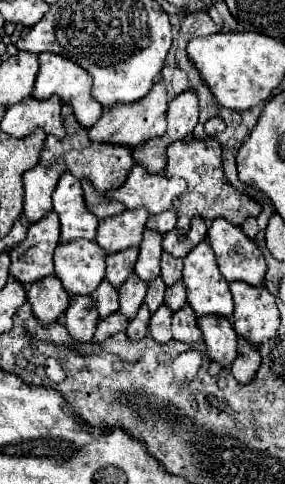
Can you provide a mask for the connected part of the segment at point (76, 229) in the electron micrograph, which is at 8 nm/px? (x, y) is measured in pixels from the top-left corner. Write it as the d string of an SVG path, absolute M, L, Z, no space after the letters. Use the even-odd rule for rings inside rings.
M70 172L58 180L58 186L52 194L54 212L60 216L60 242L72 242L76 238L94 240L98 218L86 208L80 180L74 180Z

